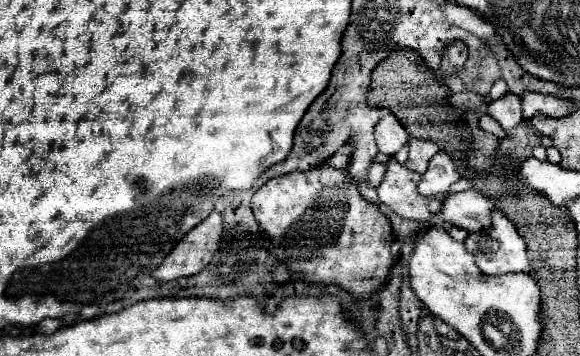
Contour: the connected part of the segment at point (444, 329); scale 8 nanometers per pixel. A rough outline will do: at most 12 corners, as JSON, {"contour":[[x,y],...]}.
{"contour":[[434,319],[438,335],[458,339],[460,335],[442,319]]}

